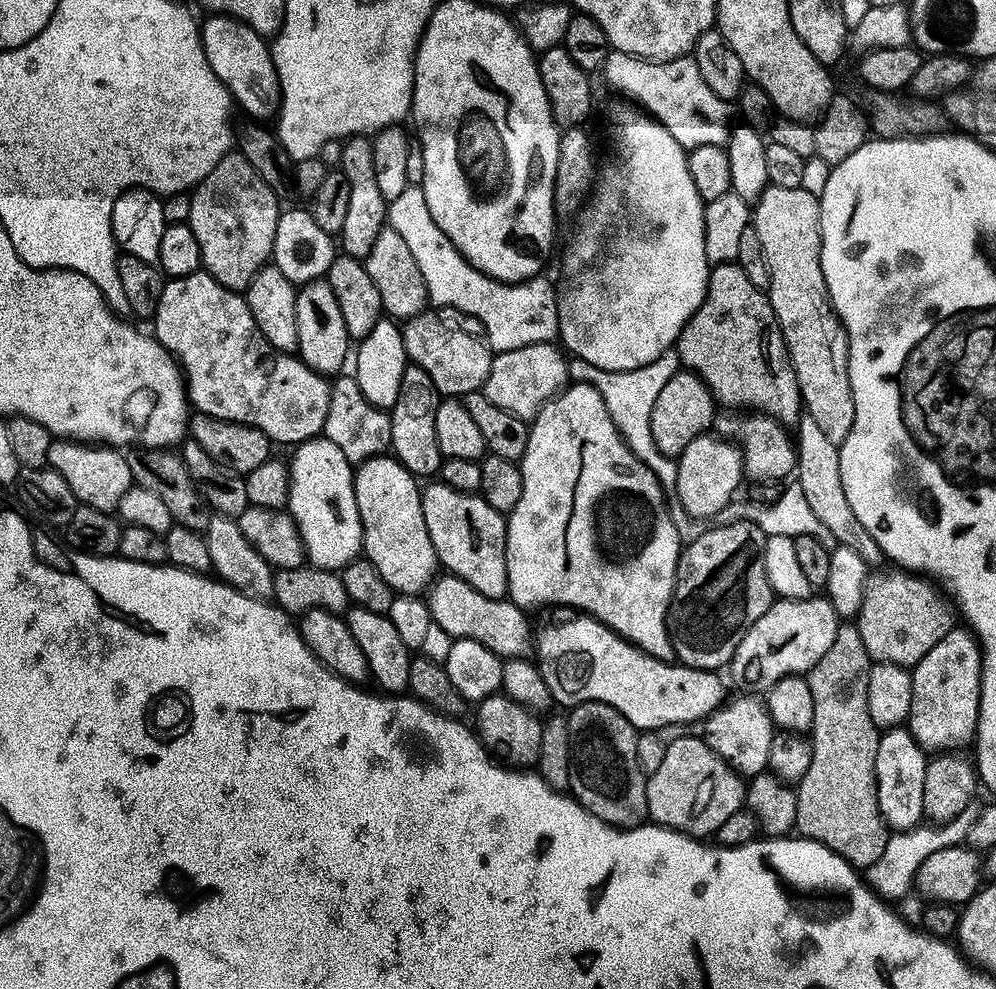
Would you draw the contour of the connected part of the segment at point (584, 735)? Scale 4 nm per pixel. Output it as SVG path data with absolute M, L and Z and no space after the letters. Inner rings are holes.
M586 702L567 713L569 750L571 752L571 795L594 818L606 822L611 828L636 828L649 819L646 802L648 776L638 762L638 730L614 706L602 702Z

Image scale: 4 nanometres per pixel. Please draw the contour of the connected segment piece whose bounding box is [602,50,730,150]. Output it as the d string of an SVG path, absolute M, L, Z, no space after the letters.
M609 51L602 69L602 77L608 84L629 92L635 103L652 119L674 136L685 150L698 146L724 146L728 142L729 101L718 98L710 86L706 86L701 71L691 55L676 60L643 60L625 52Z

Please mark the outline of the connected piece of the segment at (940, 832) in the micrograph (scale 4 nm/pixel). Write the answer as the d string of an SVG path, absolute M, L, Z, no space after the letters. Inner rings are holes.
M973 801L961 814L946 824L919 824L909 830L891 833L881 857L864 870L865 883L886 902L896 902L892 900L904 897L913 889L916 872L920 869L922 861L931 856L935 850L959 847L967 841L969 830L977 820L980 809L979 803Z

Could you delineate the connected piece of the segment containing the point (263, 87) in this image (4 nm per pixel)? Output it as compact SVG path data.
M223 14L205 15L205 20L199 25L200 41L206 54L206 62L210 62L210 70L218 74L218 78L226 86L226 90L231 94L233 101L248 116L253 116L253 121L264 122L267 116L277 115L280 103L280 79L276 76L276 67L272 61L272 49L269 41L260 36L246 22L242 22L233 16Z

